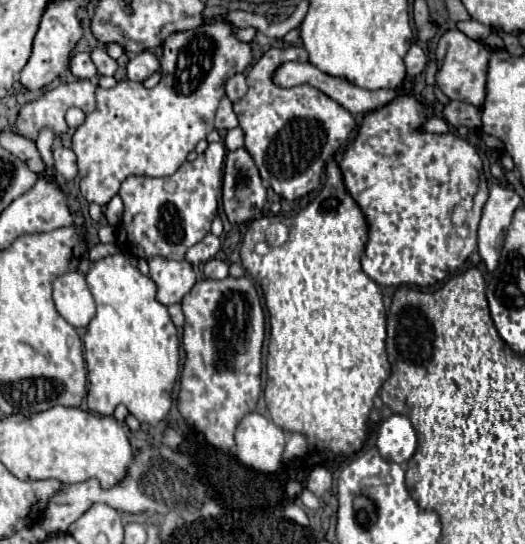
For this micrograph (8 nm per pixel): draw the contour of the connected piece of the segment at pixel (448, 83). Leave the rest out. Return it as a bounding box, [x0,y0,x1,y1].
[436,29,490,107]

